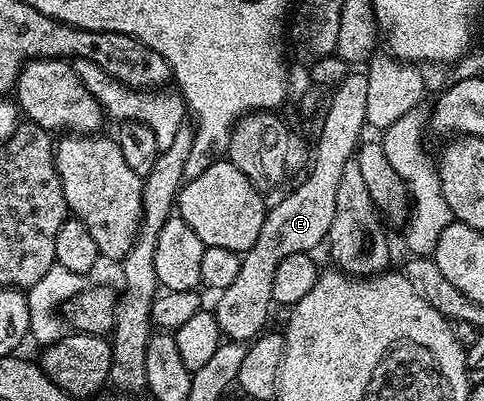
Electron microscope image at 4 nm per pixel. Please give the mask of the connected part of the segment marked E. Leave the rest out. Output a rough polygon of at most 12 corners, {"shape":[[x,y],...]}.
{"shape":[[367,72],[333,90],[308,177],[267,210],[213,315],[227,340],[265,330],[273,276],[313,252],[366,129]]}

